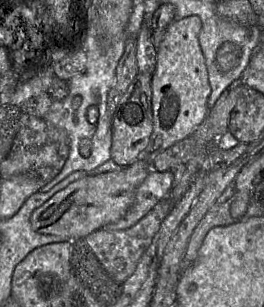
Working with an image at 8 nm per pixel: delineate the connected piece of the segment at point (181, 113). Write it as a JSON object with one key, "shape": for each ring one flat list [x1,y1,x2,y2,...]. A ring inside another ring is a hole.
{"shape":[[198,16,174,19,166,28,165,36,156,49,157,64,151,85,153,131,141,157,149,164,160,152,191,136,208,118,207,101,211,94,211,86,199,43,201,28,202,21]]}

